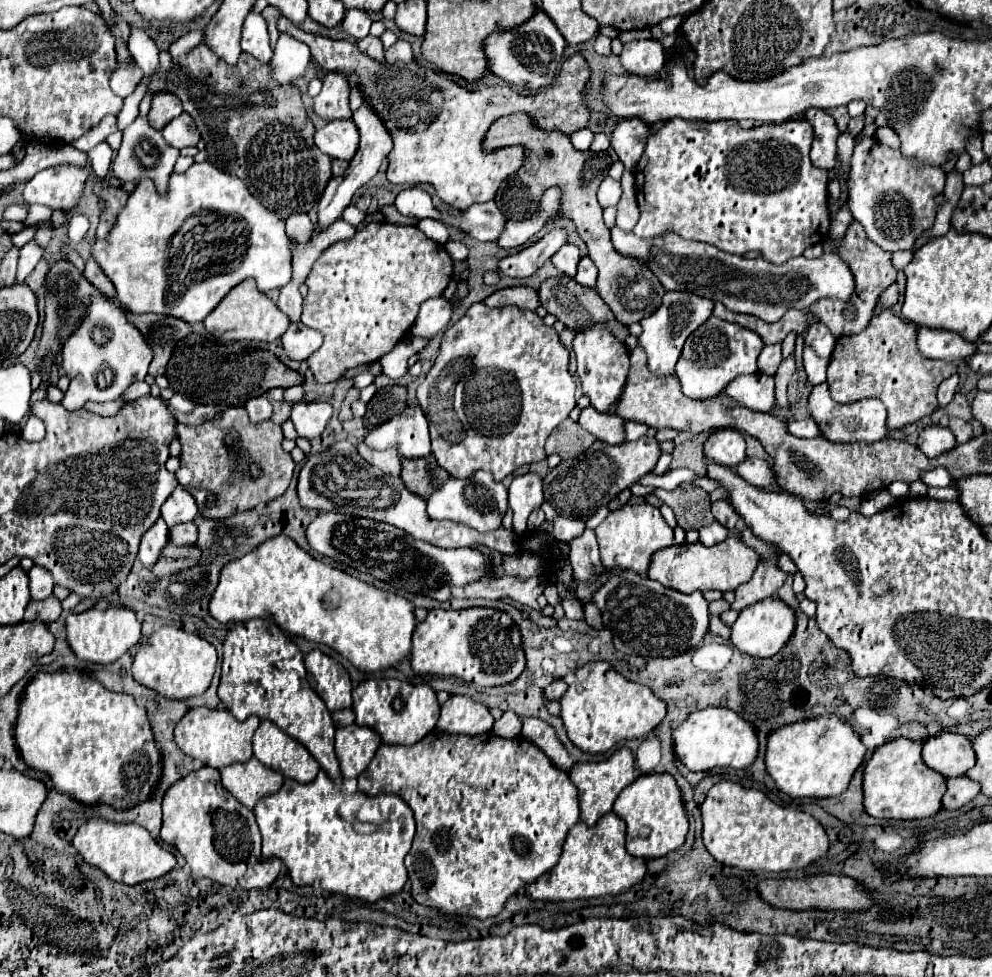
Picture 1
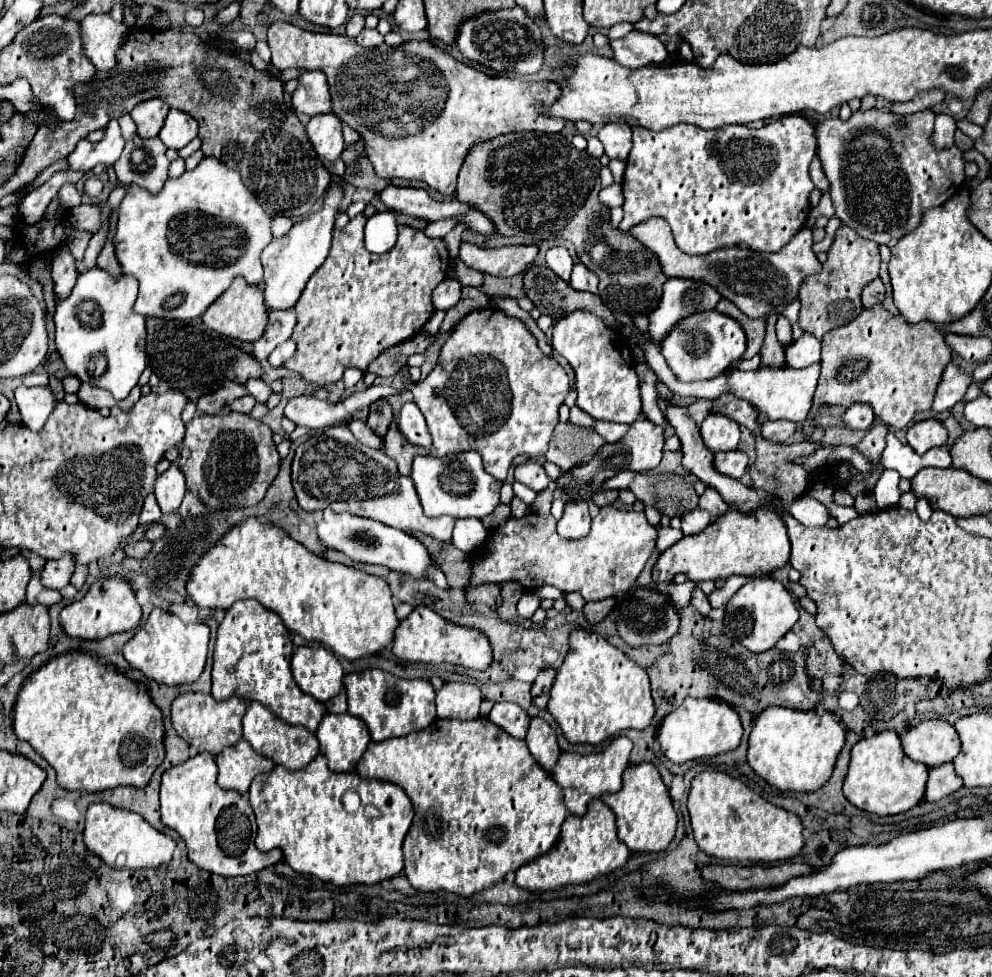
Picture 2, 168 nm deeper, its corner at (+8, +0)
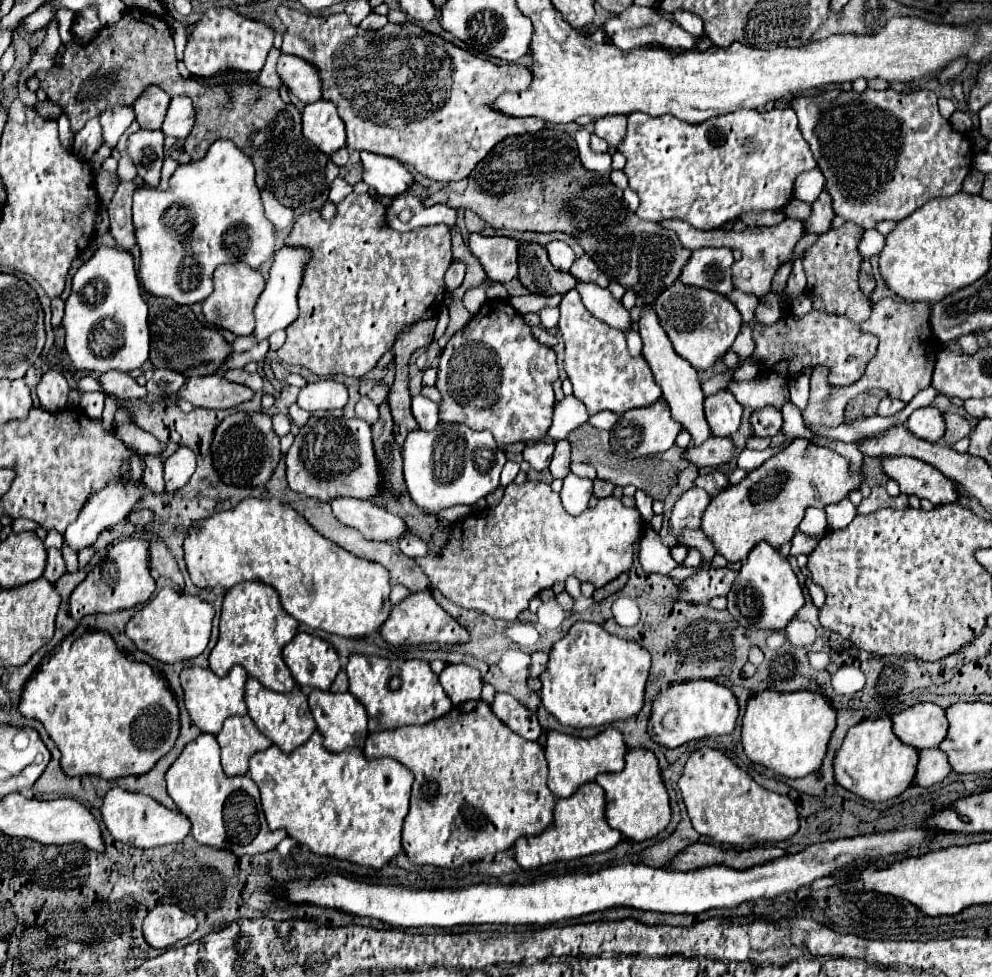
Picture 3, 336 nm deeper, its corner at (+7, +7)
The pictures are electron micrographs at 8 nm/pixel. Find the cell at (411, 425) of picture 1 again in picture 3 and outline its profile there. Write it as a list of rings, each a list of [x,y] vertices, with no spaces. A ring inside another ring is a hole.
[[[413,396],[411,412],[413,412],[419,428],[423,428],[423,432],[431,432],[431,428],[437,426],[439,406],[435,402],[431,402],[429,398],[425,398],[425,396]]]

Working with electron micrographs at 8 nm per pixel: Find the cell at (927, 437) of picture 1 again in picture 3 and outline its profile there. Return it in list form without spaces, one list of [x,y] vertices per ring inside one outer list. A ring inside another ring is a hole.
[[[927,406],[927,408],[915,410],[909,416],[907,428],[911,430],[911,434],[915,434],[921,440],[937,442],[945,432],[945,420],[943,420],[943,414],[937,408]]]

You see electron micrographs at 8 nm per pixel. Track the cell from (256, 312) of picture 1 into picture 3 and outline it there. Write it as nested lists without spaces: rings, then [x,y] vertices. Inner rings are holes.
[[[239,262],[239,264],[219,266],[215,270],[215,290],[203,302],[205,320],[217,328],[225,328],[225,330],[233,332],[235,336],[249,336],[255,330],[253,308],[255,308],[255,302],[257,302],[259,294],[263,292],[263,288],[265,288],[263,276],[257,270],[249,268],[247,264]]]

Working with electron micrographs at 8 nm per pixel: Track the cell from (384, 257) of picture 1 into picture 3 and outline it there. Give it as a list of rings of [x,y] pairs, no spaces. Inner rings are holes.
[[[349,194],[337,204],[337,216],[325,222],[319,210],[297,218],[285,244],[305,246],[313,252],[305,268],[303,284],[299,290],[299,316],[287,326],[287,340],[277,350],[285,364],[299,364],[317,376],[363,376],[375,368],[377,360],[393,346],[397,332],[419,320],[439,316],[443,310],[445,284],[443,276],[451,266],[451,234],[445,224],[419,226],[409,232],[381,228],[383,204],[369,194]]]

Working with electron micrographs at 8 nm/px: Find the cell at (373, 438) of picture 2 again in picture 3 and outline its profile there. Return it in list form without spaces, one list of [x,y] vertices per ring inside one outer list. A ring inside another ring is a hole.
[[[361,398],[357,402],[357,406],[355,406],[355,416],[361,418],[361,420],[365,420],[369,426],[373,426],[377,422],[379,412],[377,412],[377,406],[369,398]]]

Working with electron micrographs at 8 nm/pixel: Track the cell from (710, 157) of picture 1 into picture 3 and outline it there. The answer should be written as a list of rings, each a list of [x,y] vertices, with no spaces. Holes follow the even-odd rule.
[[[793,108],[765,114],[757,110],[737,110],[709,118],[703,124],[687,124],[669,114],[653,118],[635,112],[629,116],[627,136],[619,152],[627,158],[623,172],[629,178],[629,188],[637,192],[641,200],[637,208],[641,220],[683,220],[699,230],[717,230],[749,210],[781,212],[793,200],[797,176],[817,166],[809,144],[801,136]]]

